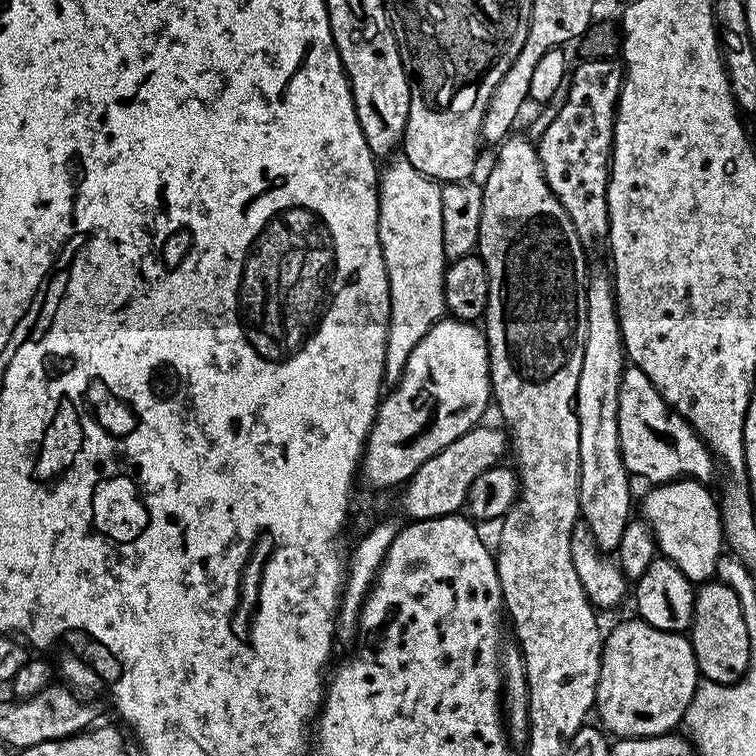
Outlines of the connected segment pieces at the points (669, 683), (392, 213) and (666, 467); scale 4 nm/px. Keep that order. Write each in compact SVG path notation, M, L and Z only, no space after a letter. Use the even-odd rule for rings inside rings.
M631 619L622 621L609 636L607 633L603 637L604 653L600 655L600 677L598 678L594 712L595 715L600 715L601 722L599 721L599 723L613 737L662 736L671 733L675 729L672 727L679 720L681 723L687 717L688 707L694 698L698 673L692 642L687 635L658 630L654 626L650 626L645 620Z
M403 154L389 159L378 176L380 213L378 238L384 251L390 286L390 322L384 359L384 388L391 390L406 370L410 350L445 315L442 250L442 194L437 181L424 176ZM397 159L397 160L396 160ZM389 163L389 164L388 164Z
M635 366L625 367L618 394L618 438L622 462L633 477L649 480L649 485L669 484L671 480L687 478L711 481L714 461L698 433L658 394L656 387Z

